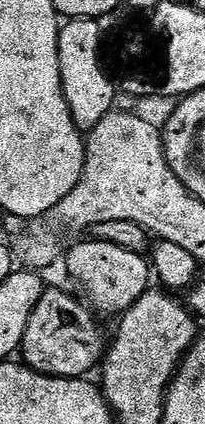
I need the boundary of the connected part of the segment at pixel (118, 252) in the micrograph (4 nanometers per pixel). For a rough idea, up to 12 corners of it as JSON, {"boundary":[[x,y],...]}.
{"boundary":[[85,238],[68,272],[93,313],[119,317],[150,287],[139,252]]}

